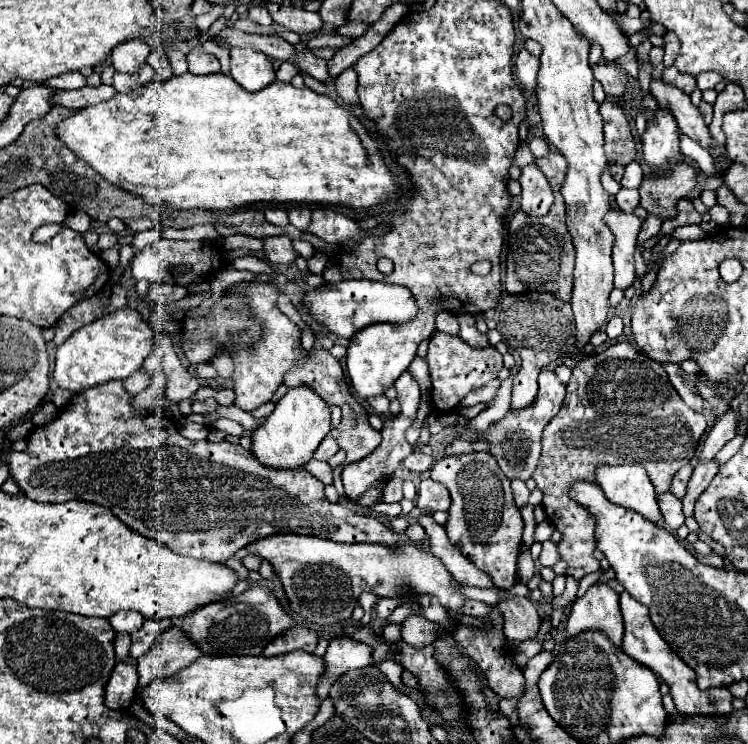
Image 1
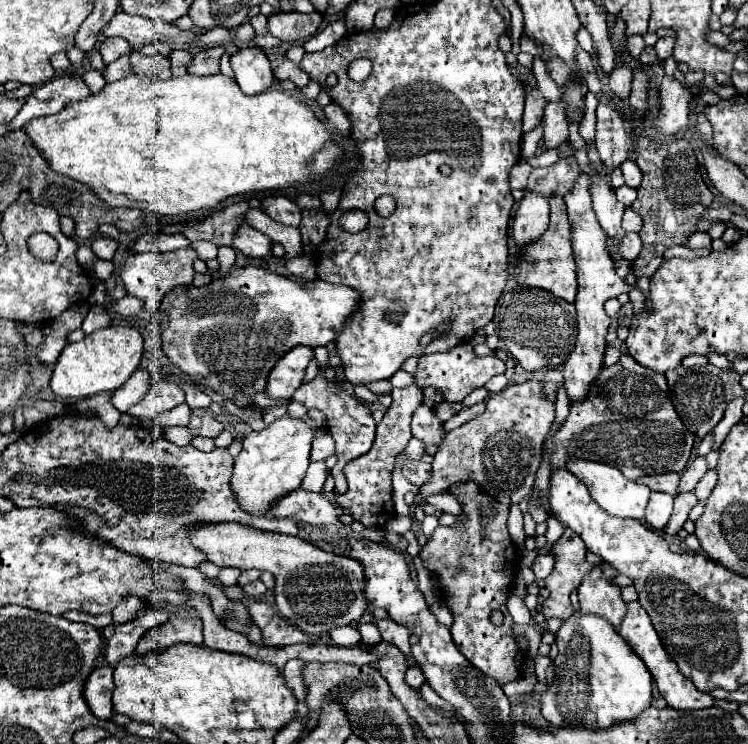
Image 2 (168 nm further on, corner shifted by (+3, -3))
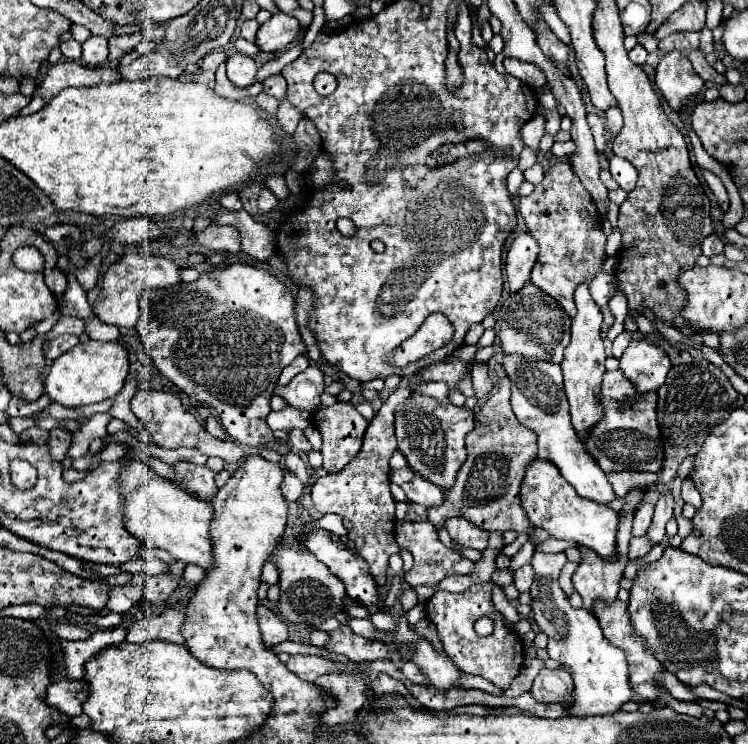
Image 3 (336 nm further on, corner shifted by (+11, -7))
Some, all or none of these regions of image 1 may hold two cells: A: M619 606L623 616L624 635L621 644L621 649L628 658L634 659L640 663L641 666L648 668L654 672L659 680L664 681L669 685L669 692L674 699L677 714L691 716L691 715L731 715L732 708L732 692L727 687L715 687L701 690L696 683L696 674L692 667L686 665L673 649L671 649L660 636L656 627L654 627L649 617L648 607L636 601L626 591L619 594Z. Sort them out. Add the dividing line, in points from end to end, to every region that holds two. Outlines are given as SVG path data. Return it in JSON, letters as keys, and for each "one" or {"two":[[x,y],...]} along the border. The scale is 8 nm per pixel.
{"A":"one"}

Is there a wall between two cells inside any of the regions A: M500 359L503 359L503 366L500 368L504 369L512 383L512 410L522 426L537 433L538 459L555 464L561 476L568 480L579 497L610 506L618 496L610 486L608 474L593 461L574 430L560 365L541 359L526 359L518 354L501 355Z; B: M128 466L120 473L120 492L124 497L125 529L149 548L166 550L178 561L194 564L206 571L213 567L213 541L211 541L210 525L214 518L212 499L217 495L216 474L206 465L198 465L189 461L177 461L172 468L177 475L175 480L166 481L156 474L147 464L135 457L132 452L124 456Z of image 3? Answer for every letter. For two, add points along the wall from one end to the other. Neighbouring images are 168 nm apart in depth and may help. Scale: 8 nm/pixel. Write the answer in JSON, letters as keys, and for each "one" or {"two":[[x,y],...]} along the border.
{"A":"one","B":{"two":[[169,481],[199,499],[210,502]]}}

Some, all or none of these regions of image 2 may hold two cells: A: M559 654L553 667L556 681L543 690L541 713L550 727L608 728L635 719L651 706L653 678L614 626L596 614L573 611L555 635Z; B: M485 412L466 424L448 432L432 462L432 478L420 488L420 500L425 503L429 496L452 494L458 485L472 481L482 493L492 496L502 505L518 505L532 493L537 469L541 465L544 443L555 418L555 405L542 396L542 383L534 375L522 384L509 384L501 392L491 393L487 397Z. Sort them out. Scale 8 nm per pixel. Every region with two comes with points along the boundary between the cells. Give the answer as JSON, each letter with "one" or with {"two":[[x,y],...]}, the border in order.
{"A":"one","B":"one"}

